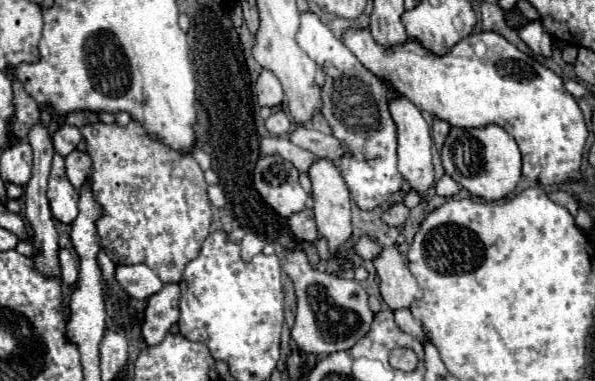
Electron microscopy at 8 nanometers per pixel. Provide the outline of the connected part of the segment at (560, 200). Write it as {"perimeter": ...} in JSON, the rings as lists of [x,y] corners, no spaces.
{"perimeter":[[[555,190],[555,192],[549,194],[549,198],[551,198],[555,204],[567,208],[573,216],[577,216],[577,208],[579,208],[579,204],[575,202],[575,198],[573,198],[571,194],[567,194],[567,192],[563,192],[563,190]]]}

